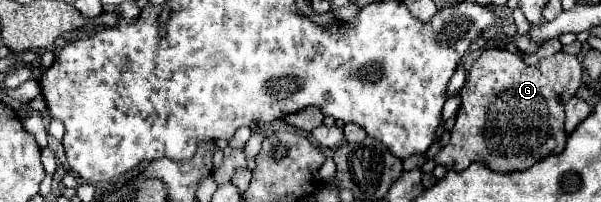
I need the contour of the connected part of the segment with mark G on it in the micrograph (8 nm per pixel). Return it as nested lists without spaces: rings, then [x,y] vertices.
[[[486,49],[468,71],[466,85],[460,91],[462,105],[458,109],[454,129],[450,131],[450,143],[444,149],[440,149],[440,153],[434,157],[434,163],[460,173],[470,163],[482,161],[492,171],[510,173],[528,169],[548,155],[562,153],[568,139],[564,131],[564,105],[576,95],[580,83],[582,83],[582,65],[574,55],[558,51],[552,57],[540,59],[536,67],[530,67],[518,55],[500,49]]]

